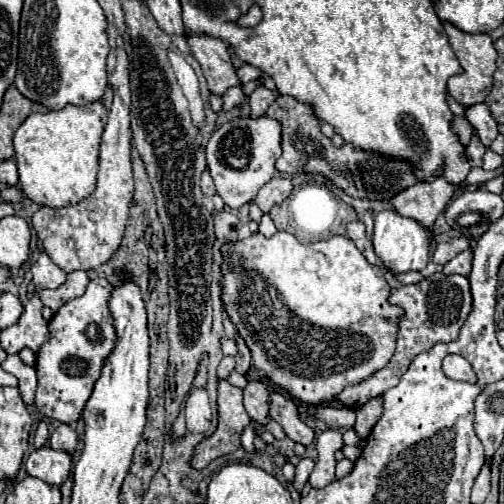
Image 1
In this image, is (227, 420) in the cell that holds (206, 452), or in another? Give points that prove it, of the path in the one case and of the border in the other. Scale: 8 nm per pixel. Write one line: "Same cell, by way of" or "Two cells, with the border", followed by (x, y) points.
Same cell, by way of (210, 443)

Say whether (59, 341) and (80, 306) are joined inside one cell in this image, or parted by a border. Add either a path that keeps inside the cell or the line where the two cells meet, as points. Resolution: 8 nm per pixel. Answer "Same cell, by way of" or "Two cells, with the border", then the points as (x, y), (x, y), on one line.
Same cell, by way of (83, 322)

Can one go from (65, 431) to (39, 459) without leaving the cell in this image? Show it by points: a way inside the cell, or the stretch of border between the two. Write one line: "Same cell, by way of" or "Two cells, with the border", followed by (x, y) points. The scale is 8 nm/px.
Two cells, with the border (47, 445), (51, 446), (53, 449), (67, 451), (67, 453), (72, 454)

